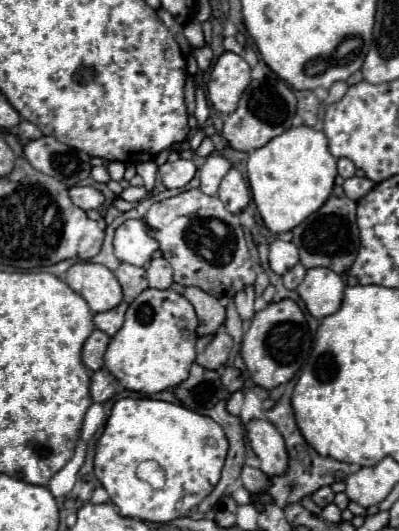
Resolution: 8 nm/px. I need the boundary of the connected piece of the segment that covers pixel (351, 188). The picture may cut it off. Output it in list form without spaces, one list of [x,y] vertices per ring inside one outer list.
[[[352,176],[344,182],[342,188],[350,200],[360,200],[360,196],[368,194],[374,188],[374,182],[370,182],[364,176]]]

